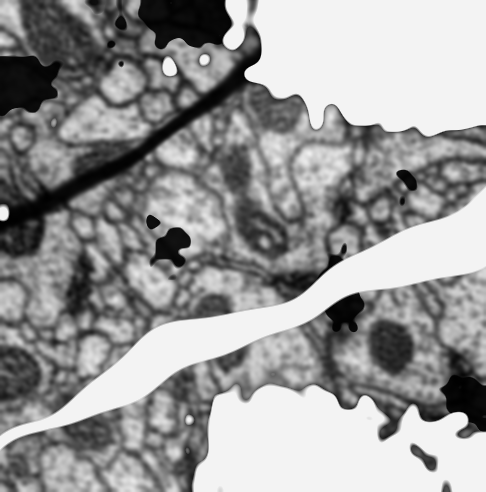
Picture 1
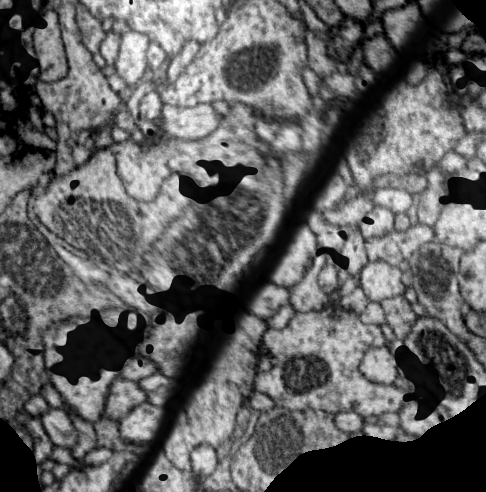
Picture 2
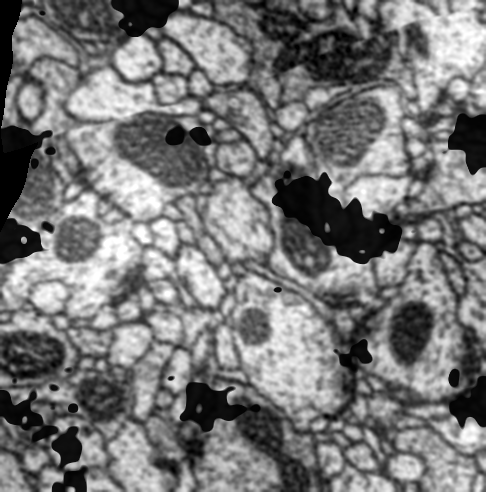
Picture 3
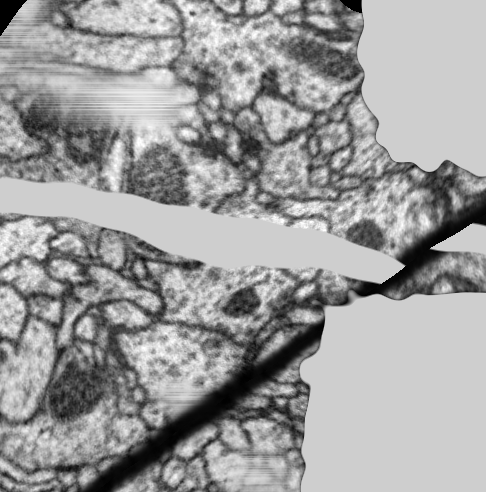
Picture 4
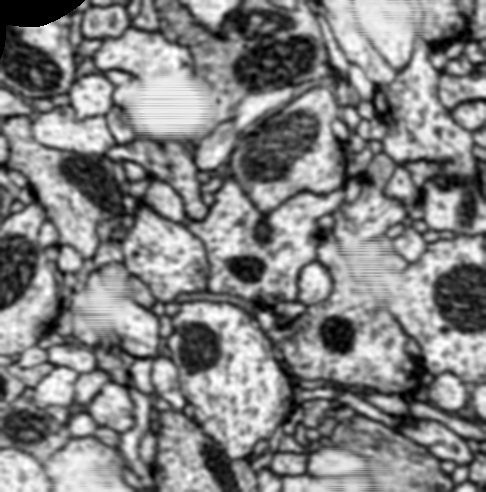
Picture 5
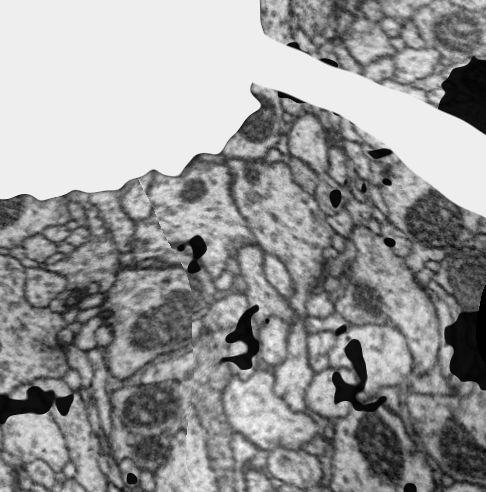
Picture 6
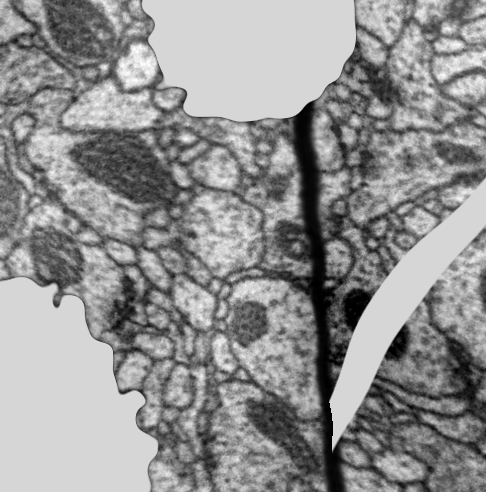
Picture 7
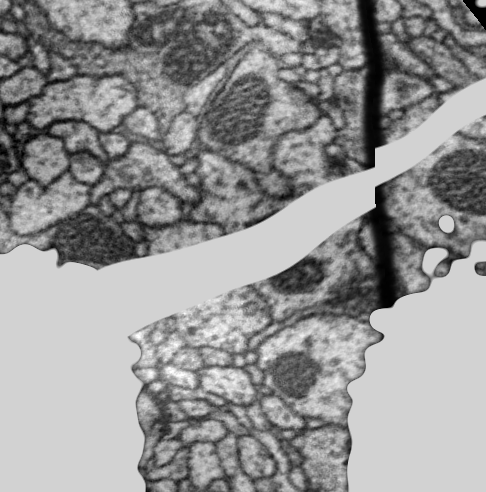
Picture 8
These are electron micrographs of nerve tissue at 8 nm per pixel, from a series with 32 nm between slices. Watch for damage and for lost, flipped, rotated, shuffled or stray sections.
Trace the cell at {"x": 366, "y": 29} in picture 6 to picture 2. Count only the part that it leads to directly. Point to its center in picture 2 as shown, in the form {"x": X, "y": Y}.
{"x": 380, "y": 220}

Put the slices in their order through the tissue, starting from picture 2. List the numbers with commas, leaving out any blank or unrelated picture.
2, 3, 1, 7, 8, 5, 4, 6

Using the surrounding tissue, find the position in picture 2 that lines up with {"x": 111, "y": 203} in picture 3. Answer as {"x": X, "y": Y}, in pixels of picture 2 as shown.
{"x": 256, "y": 358}

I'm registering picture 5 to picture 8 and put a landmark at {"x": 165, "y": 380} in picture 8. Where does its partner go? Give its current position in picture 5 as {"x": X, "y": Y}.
{"x": 82, "y": 284}

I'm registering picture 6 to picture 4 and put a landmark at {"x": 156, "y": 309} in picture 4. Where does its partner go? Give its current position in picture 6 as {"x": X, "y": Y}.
{"x": 254, "y": 253}

